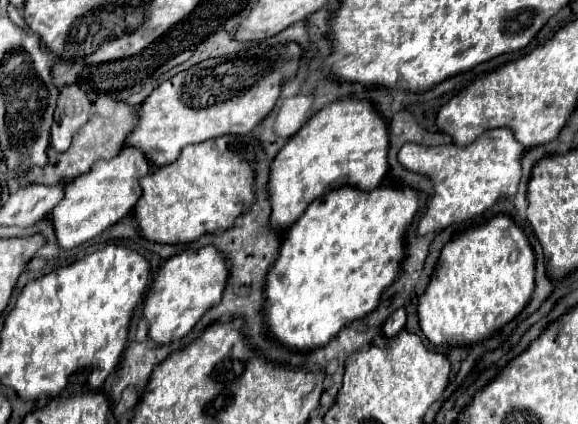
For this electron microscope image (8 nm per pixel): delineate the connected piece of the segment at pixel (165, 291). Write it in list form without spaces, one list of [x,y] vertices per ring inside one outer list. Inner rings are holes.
[[[206,245],[198,251],[188,249],[170,257],[154,277],[148,297],[142,305],[142,317],[148,319],[148,335],[156,345],[182,339],[200,321],[200,317],[218,303],[222,285],[226,283],[226,261],[216,247]]]

